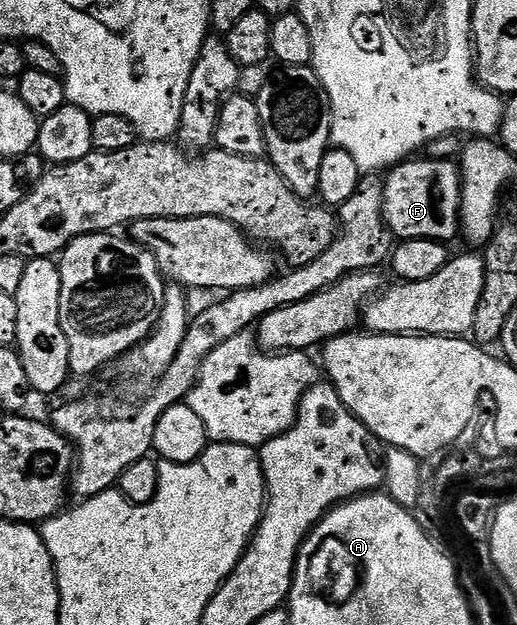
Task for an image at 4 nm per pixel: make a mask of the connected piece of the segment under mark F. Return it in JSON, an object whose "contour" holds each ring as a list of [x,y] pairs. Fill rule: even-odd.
{"contour":[[[430,156],[404,160],[386,175],[383,183],[383,215],[387,227],[399,240],[433,238],[446,243],[447,238],[460,233],[462,195],[463,176],[454,161]]]}

